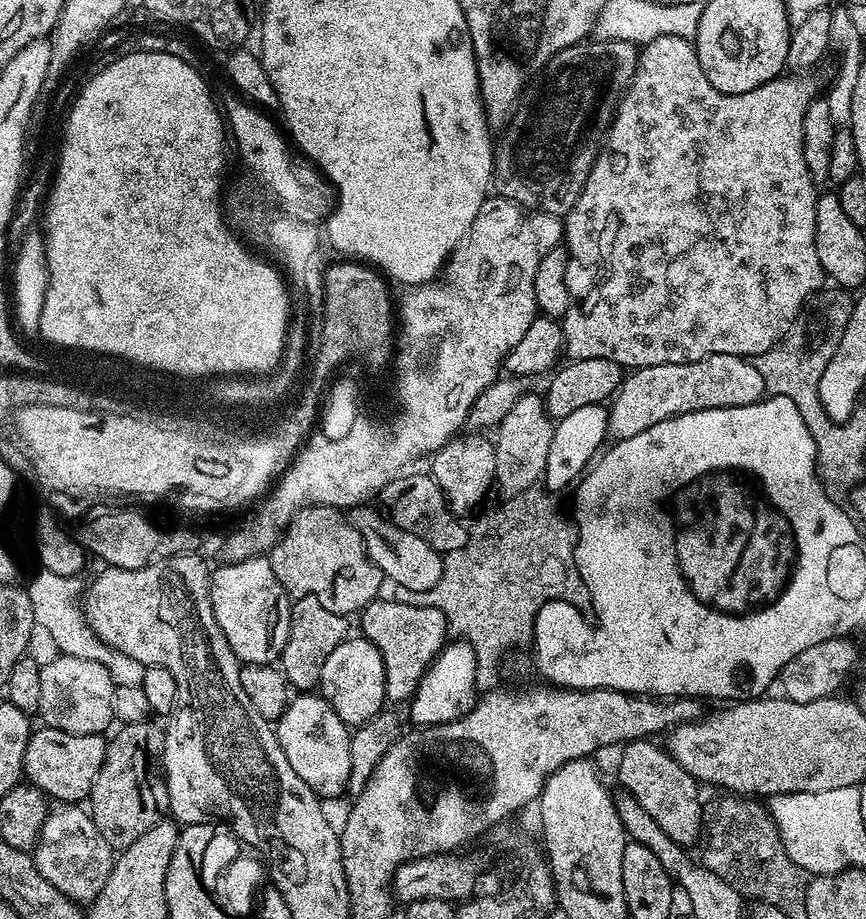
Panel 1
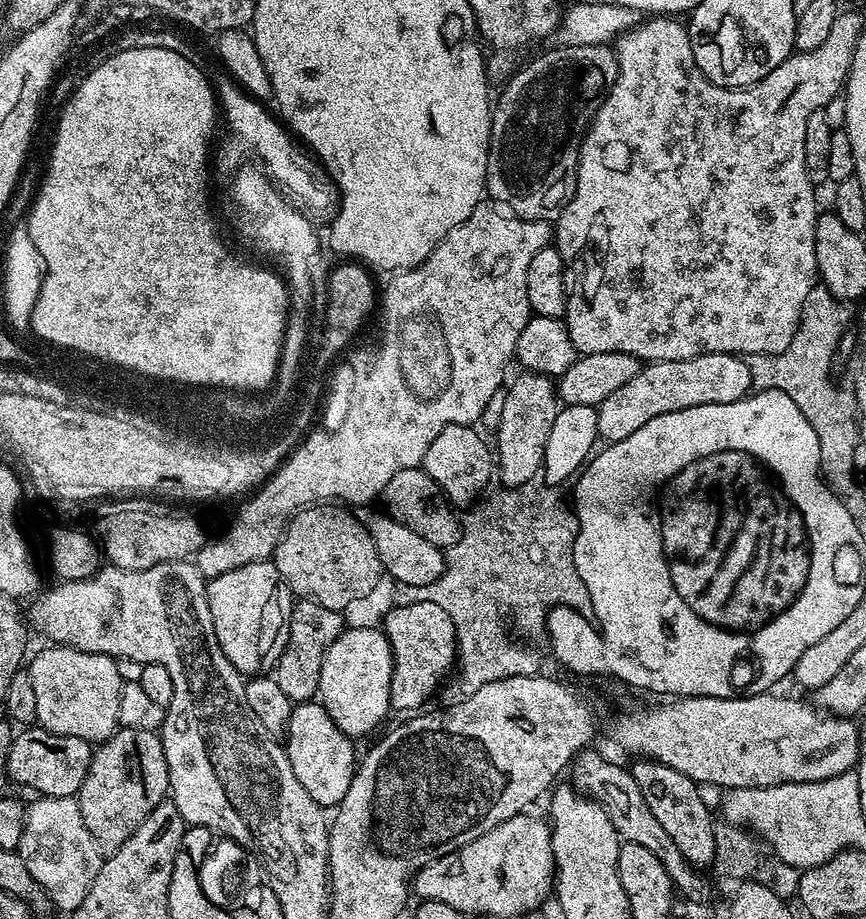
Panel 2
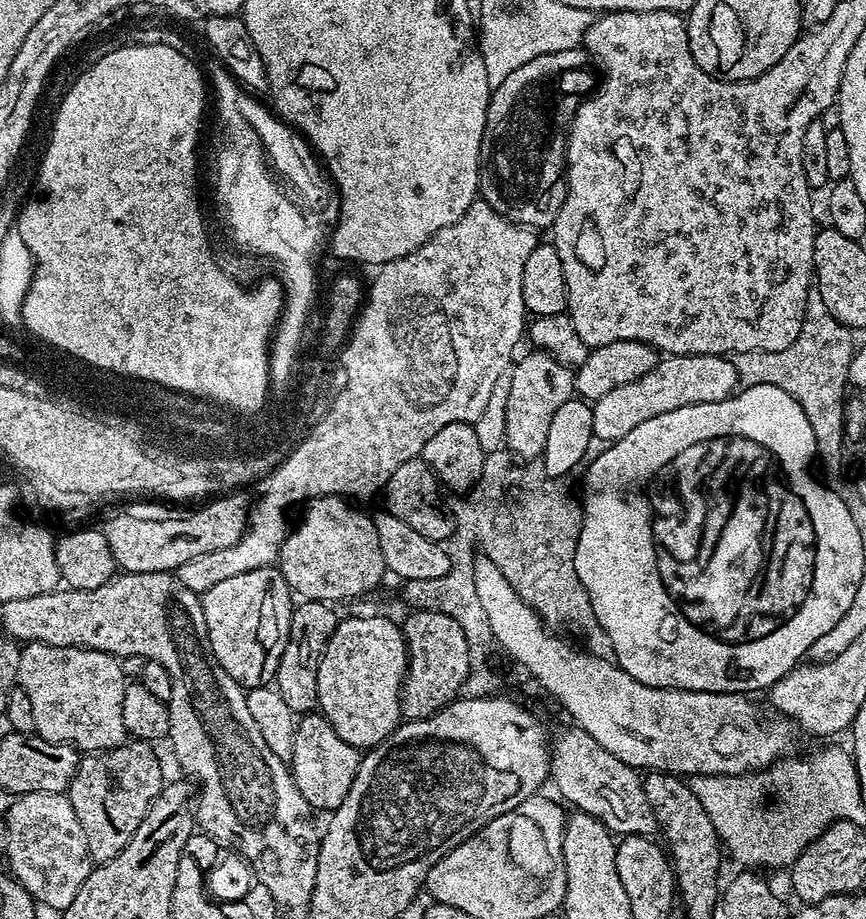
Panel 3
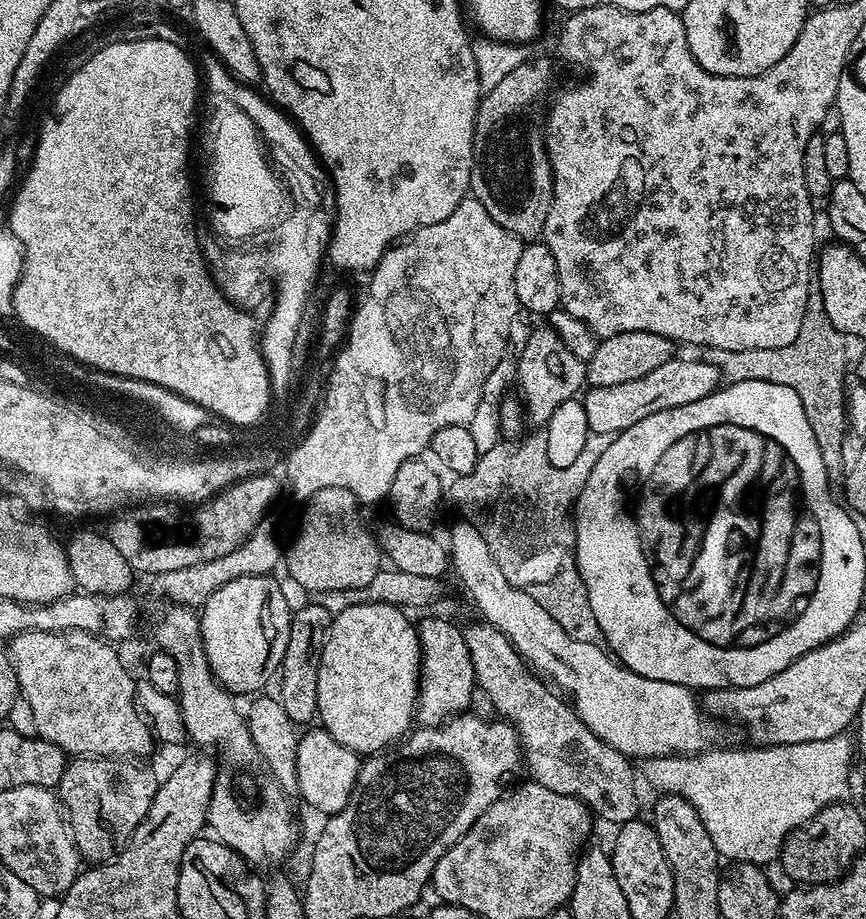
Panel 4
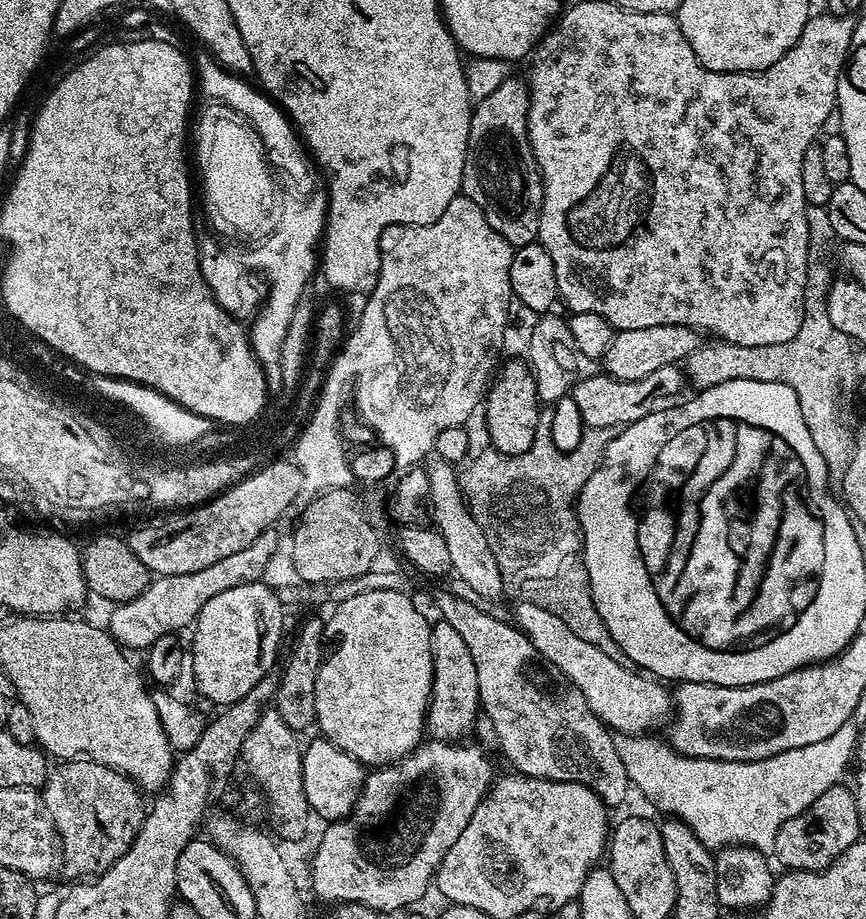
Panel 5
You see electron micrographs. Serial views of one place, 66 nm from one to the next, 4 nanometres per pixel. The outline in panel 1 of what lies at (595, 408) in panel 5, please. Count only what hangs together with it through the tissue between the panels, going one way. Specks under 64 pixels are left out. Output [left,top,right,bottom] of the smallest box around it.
[607,354,766,442]

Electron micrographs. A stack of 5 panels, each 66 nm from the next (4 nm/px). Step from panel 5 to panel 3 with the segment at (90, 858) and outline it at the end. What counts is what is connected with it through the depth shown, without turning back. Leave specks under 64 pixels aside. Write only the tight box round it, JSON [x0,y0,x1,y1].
[67,738,166,861]

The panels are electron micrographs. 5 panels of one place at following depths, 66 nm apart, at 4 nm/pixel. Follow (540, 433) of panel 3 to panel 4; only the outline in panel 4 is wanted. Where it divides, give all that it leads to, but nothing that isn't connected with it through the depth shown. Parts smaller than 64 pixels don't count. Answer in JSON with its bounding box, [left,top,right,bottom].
[516,326,586,426]

